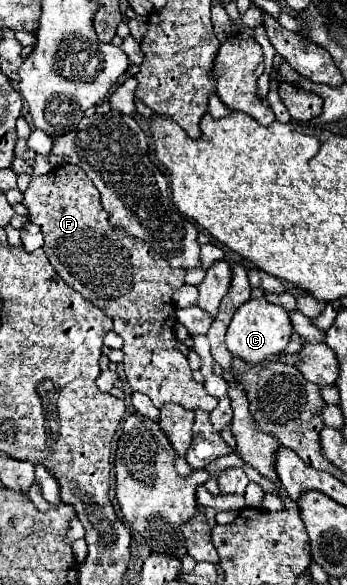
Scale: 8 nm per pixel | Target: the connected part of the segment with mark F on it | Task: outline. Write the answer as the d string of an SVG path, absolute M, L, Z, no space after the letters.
M61 165L51 169L43 177L33 177L27 191L23 193L23 205L29 209L31 221L41 229L45 237L43 251L49 257L51 265L59 273L59 277L71 285L75 291L83 293L89 301L101 307L107 315L113 317L113 331L123 339L123 353L125 353L125 377L133 391L149 395L155 407L165 403L179 403L185 409L203 409L211 411L217 405L217 397L211 397L203 385L199 385L189 369L189 361L177 351L177 339L173 337L173 323L175 323L175 305L171 295L183 285L183 277L187 271L171 269L167 261L163 261L151 245L141 239L129 237L123 231L115 231L109 223L107 211L101 207L99 191L93 181L79 169L77 165Z

